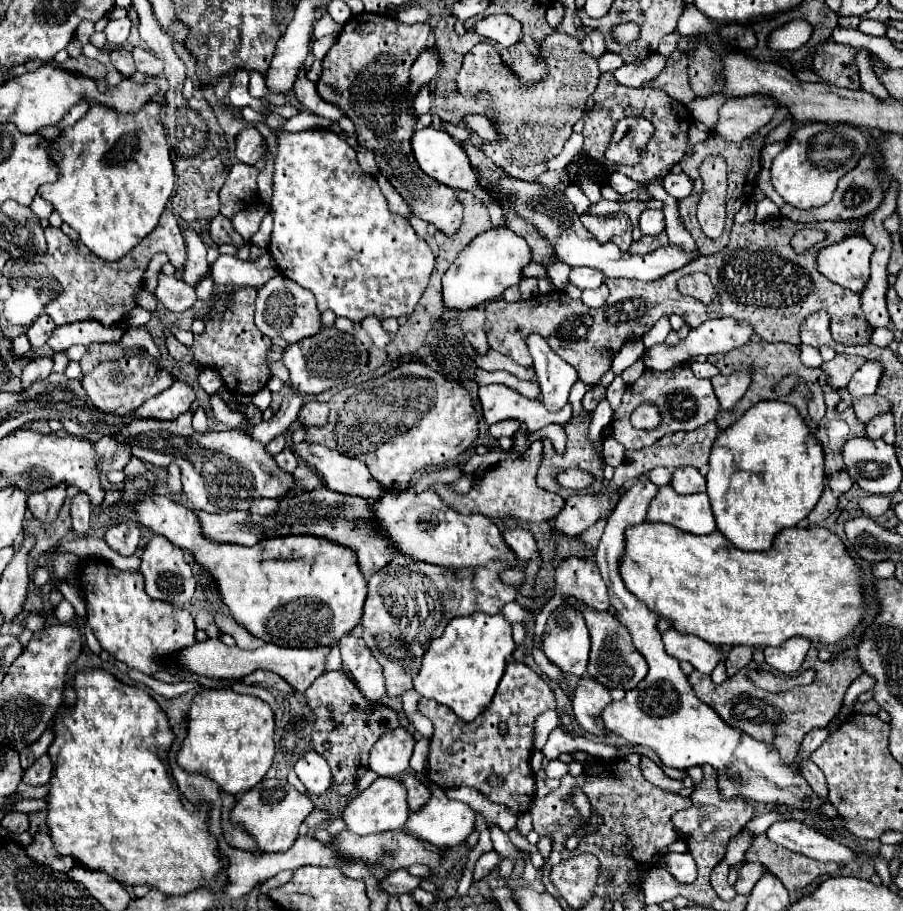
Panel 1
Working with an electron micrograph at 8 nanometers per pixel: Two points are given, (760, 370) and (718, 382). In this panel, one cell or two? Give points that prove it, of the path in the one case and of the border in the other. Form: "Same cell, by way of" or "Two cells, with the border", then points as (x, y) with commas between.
Two cells, with the border (720, 374), (730, 375), (737, 371), (749, 370), (752, 379), (747, 392), (735, 403), (734, 407), (727, 410), (720, 408)

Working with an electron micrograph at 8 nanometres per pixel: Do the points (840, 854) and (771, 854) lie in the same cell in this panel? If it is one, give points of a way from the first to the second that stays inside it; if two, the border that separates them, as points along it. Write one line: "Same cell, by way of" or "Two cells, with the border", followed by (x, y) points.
Two cells, with the border (766, 834), (771, 841), (791, 851), (795, 851), (795, 853), (806, 855), (820, 862), (833, 862), (839, 865)

